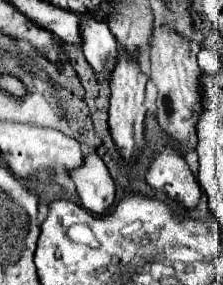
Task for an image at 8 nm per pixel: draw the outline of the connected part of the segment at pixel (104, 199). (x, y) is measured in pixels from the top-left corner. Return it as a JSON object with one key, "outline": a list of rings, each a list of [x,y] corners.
{"outline":[[[89,151],[83,169],[69,173],[69,177],[77,187],[81,205],[93,215],[107,213],[115,203],[115,183],[95,151]]]}

